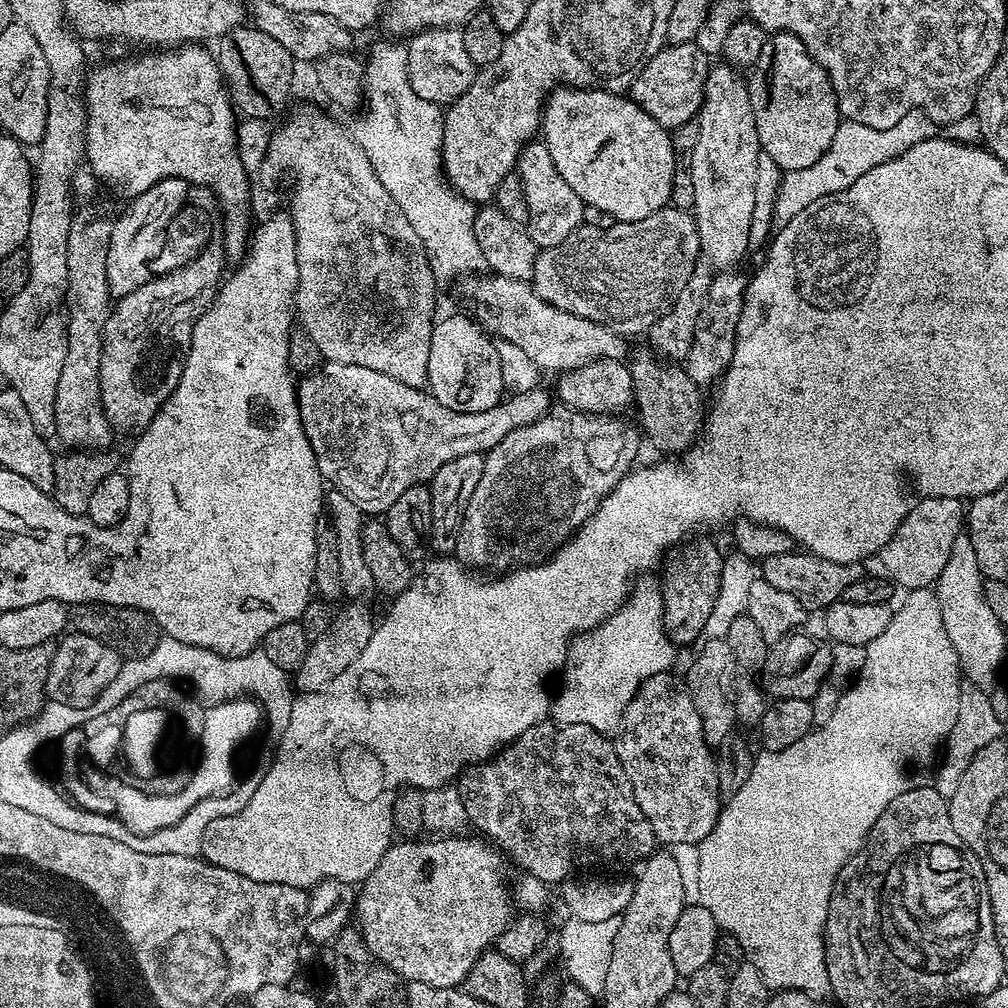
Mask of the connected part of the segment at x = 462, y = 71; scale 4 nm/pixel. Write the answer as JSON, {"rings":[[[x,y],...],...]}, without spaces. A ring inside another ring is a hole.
{"rings":[[[459,27],[427,28],[411,37],[406,47],[408,77],[410,86],[414,86],[414,94],[426,98],[426,102],[447,106],[470,90],[478,69],[474,62],[470,62],[470,54],[466,54],[464,33]]]}

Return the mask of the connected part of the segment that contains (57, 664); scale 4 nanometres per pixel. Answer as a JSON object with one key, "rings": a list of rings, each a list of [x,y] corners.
{"rings":[[[69,631],[55,645],[52,654],[50,674],[46,682],[47,699],[62,706],[87,708],[104,693],[110,682],[114,682],[114,678],[118,678],[121,663],[122,658],[110,646],[106,646],[106,642],[90,638],[90,634]]]}

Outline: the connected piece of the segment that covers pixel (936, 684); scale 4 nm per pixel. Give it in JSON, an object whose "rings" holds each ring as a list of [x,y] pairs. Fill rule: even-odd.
{"rings":[[[913,588],[907,593],[908,596],[893,611],[890,618],[890,626],[874,638],[864,649],[864,665],[860,675],[851,681],[841,691],[838,707],[834,709],[834,715],[830,722],[813,727],[812,731],[806,734],[806,738],[798,738],[794,746],[786,746],[786,750],[777,752],[761,751],[754,762],[754,770],[750,770],[750,778],[742,785],[742,790],[734,794],[727,801],[726,806],[721,807],[720,817],[716,819],[714,830],[706,834],[706,838],[698,845],[700,853],[696,856],[696,892],[698,902],[710,914],[714,914],[714,922],[720,932],[729,932],[738,942],[744,951],[744,959],[749,964],[757,967],[763,981],[766,982],[769,991],[800,991],[806,992],[808,996],[816,999],[827,999],[831,995],[832,987],[829,980],[829,968],[824,961],[824,927],[828,917],[828,902],[832,887],[836,885],[838,874],[848,863],[848,859],[860,848],[868,838],[868,832],[876,825],[879,818],[902,794],[911,788],[923,788],[933,779],[934,761],[941,751],[942,745],[948,739],[950,730],[954,730],[954,721],[958,719],[958,698],[960,697],[960,686],[962,673],[958,654],[946,638],[946,626],[942,626],[942,610],[936,601],[935,591],[926,588]]]}

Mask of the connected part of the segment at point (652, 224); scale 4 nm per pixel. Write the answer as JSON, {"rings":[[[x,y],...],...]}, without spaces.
{"rings":[[[665,206],[641,220],[618,222],[614,226],[610,226],[610,230],[598,230],[597,228],[585,228],[583,226],[575,228],[570,234],[570,238],[566,238],[558,246],[550,246],[549,248],[537,251],[536,261],[534,262],[534,274],[530,283],[533,290],[542,299],[550,302],[550,306],[558,306],[570,314],[578,314],[578,318],[593,320],[620,334],[629,334],[628,332],[640,332],[640,334],[644,334],[651,328],[655,320],[670,307],[672,301],[676,299],[676,295],[686,286],[686,282],[692,277],[692,272],[700,259],[701,252],[697,244],[696,219],[693,213],[682,208]]]}

